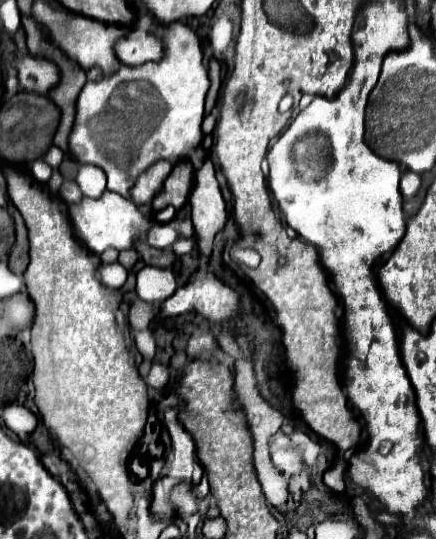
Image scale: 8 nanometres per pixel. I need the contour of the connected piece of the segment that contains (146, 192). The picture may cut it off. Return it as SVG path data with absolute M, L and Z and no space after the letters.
M159 161L153 167L149 167L135 183L135 187L131 189L131 201L135 205L149 205L153 201L153 197L163 189L163 183L167 179L167 175L171 173L173 165L167 161Z

